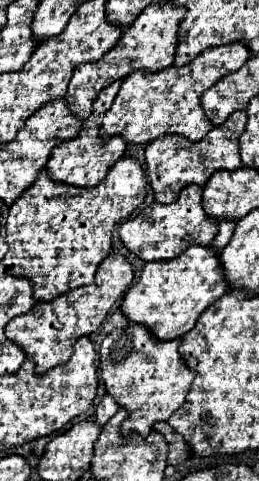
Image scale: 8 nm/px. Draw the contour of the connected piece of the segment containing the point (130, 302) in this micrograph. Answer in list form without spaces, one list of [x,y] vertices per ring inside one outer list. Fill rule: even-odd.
[[[190,246],[174,260],[148,262],[138,282],[124,294],[120,310],[128,322],[142,324],[152,332],[156,340],[168,342],[182,338],[188,330],[192,330],[198,316],[222,294],[226,294],[226,290],[228,284],[212,248]]]

